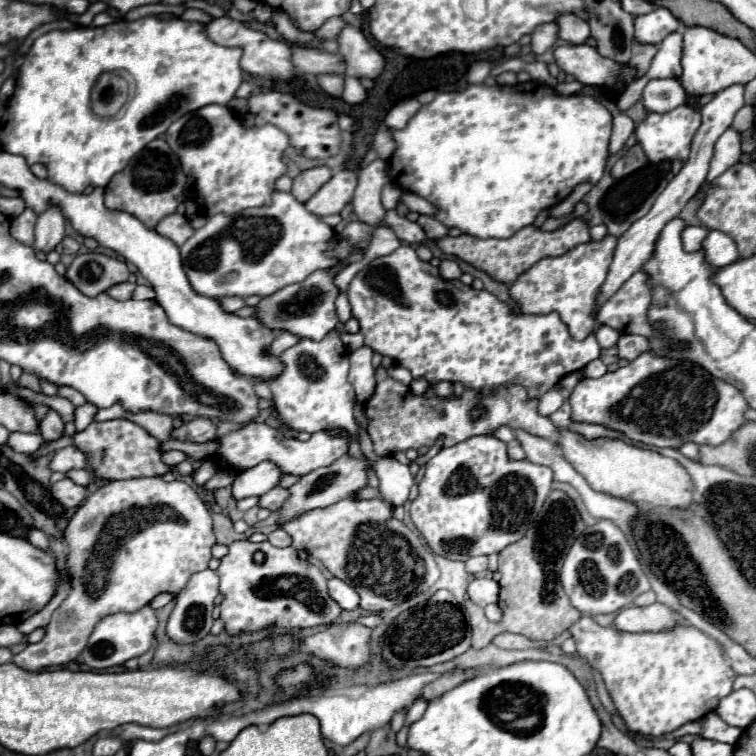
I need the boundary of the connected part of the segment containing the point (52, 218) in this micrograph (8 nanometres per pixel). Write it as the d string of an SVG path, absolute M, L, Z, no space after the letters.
M52 204L48 210L38 214L34 248L42 250L42 252L54 250L54 246L64 238L64 226L66 226L66 218L64 218L60 206Z

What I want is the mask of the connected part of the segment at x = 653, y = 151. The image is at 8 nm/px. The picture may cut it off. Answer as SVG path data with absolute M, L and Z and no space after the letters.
M678 106L666 114L656 114L656 112L648 114L646 120L636 128L636 136L650 162L654 162L654 164L662 162L662 160L686 162L688 154L690 154L690 144L692 144L692 138L696 134L698 126L700 126L700 112L692 110L688 106Z

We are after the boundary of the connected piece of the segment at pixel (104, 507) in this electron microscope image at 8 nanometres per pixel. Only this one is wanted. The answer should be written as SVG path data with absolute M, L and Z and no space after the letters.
M162 478L114 480L106 486L100 486L76 510L64 532L64 538L70 546L66 564L70 574L70 594L54 610L46 636L38 644L28 644L12 658L16 666L28 672L40 672L50 666L66 666L68 662L76 660L100 618L116 612L136 612L162 592L178 594L192 574L208 568L212 546L216 544L210 510L196 490L182 480L164 482Z

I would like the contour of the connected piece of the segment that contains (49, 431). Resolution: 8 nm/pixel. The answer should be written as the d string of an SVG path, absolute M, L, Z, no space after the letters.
M54 410L48 412L48 416L40 422L40 434L46 442L54 442L64 436L64 422L60 420L58 412L54 412Z

